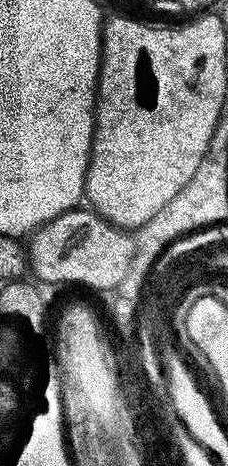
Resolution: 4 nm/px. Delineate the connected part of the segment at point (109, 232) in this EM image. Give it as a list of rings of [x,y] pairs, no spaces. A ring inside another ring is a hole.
[[[78,206],[72,212],[64,212],[63,215],[55,217],[48,224],[41,225],[28,237],[27,264],[31,272],[38,276],[36,279],[42,285],[86,284],[89,288],[116,290],[127,277],[136,248],[134,237],[126,229],[117,228],[110,220],[103,219],[96,212]]]

